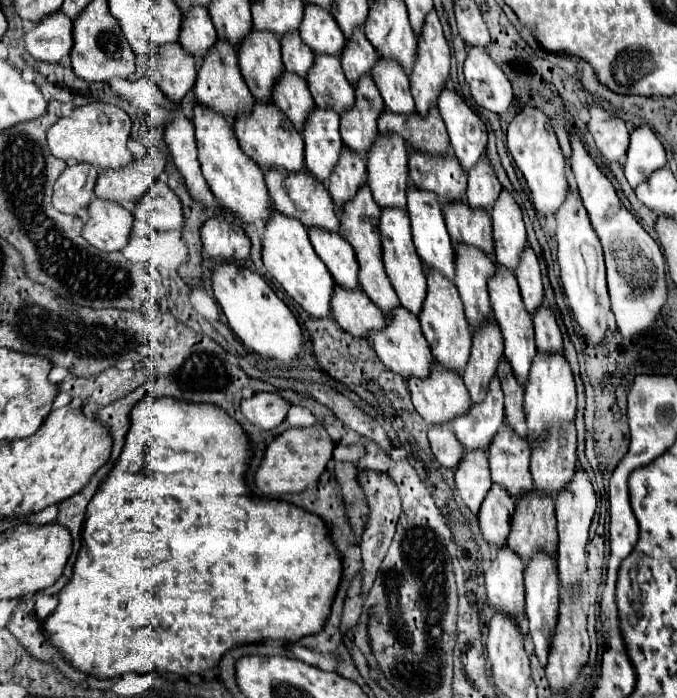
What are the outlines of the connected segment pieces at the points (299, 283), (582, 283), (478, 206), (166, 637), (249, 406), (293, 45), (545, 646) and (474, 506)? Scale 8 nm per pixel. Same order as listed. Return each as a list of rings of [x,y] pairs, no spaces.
[[[273,212],[273,222],[269,222],[269,226],[265,226],[263,230],[263,264],[307,314],[311,314],[313,318],[331,316],[331,298],[335,282],[327,266],[313,250],[307,230],[305,226],[301,226],[301,222],[293,222],[293,218],[281,218],[281,214]]]
[[[569,192],[567,200],[563,202],[561,210],[557,212],[557,244],[559,244],[559,268],[561,268],[561,282],[565,296],[569,298],[569,306],[573,312],[575,322],[579,324],[583,338],[589,346],[599,346],[605,342],[605,334],[609,328],[609,294],[607,294],[607,280],[605,280],[605,262],[601,242],[591,228],[587,210],[577,194]]]
[[[481,158],[481,162],[477,162],[477,166],[473,166],[473,170],[469,170],[467,180],[469,180],[467,204],[475,210],[491,212],[491,208],[503,188],[499,184],[489,160]]]
[[[145,396],[141,402],[137,402],[133,406],[133,410],[131,410],[131,428],[127,432],[123,452],[121,452],[115,468],[101,482],[97,494],[91,498],[91,502],[87,506],[87,520],[83,524],[83,545],[75,560],[75,566],[73,566],[73,576],[71,576],[69,584],[59,592],[59,604],[57,604],[57,608],[43,622],[43,630],[47,632],[51,644],[63,654],[63,658],[75,670],[81,670],[81,672],[91,674],[91,676],[97,676],[97,678],[115,678],[115,676],[119,678],[119,676],[123,676],[127,672],[145,674],[145,672],[157,672],[157,670],[167,670],[167,672],[173,672],[173,674],[179,674],[179,676],[189,676],[189,674],[199,674],[199,672],[211,670],[215,664],[219,664],[221,656],[229,648],[237,646],[237,644],[261,642],[261,640],[299,640],[303,636],[309,636],[309,634],[315,634],[317,630],[321,630],[321,626],[325,624],[325,618],[329,616],[329,610],[331,610],[331,604],[333,604],[333,598],[335,598],[335,592],[337,592],[337,586],[339,586],[339,580],[341,580],[341,556],[333,548],[331,540],[327,538],[327,526],[315,514],[309,514],[303,508],[297,510],[297,506],[285,506],[285,502],[279,502],[279,500],[263,500],[263,498],[253,498],[249,494],[249,488],[247,488],[245,478],[243,478],[245,476],[245,470],[247,470],[249,458],[251,458],[251,450],[249,450],[249,440],[247,440],[245,432],[239,428],[239,424],[233,418],[229,418],[217,406],[211,406],[211,404],[189,404],[189,402],[177,402],[175,398],[151,398],[151,396]]]
[[[257,392],[251,398],[241,402],[243,416],[259,430],[277,428],[285,420],[287,410],[289,410],[289,404],[281,400],[281,396],[267,394],[267,392]]]
[[[293,34],[293,38],[281,38],[281,50],[283,50],[283,64],[285,70],[291,74],[297,74],[301,78],[307,78],[309,70],[313,68],[313,52],[301,42],[299,34]]]
[[[533,558],[529,566],[525,568],[525,594],[527,594],[527,626],[529,626],[529,636],[535,644],[535,656],[539,658],[541,666],[547,666],[549,650],[551,650],[551,640],[555,636],[557,628],[557,610],[559,610],[559,592],[561,584],[557,582],[557,572],[555,572],[555,558]]]
[[[465,454],[455,470],[455,488],[463,500],[463,504],[477,514],[483,498],[491,488],[489,464],[485,454]]]

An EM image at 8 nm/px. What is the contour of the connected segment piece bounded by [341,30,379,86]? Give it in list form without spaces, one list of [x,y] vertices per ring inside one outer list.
[[[357,30],[357,34],[353,34],[353,42],[347,42],[345,54],[341,54],[343,72],[345,72],[345,78],[349,80],[349,84],[357,86],[359,78],[363,74],[371,72],[373,66],[377,64],[377,60],[379,60],[377,50],[373,50],[373,46],[365,38],[363,30]]]

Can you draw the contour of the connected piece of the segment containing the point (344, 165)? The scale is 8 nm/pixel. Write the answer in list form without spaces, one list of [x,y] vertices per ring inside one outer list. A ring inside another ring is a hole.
[[[341,154],[341,162],[337,162],[337,170],[333,170],[333,178],[327,182],[327,190],[341,212],[347,202],[355,198],[361,186],[367,184],[367,162],[365,158],[357,158],[357,154]]]

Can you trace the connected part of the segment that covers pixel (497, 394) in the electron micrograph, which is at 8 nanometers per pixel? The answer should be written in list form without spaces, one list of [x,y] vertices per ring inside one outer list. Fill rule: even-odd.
[[[497,378],[493,380],[493,386],[489,386],[489,394],[485,402],[471,406],[469,414],[465,418],[457,418],[451,424],[451,430],[455,432],[457,440],[461,442],[465,452],[481,450],[487,452],[489,444],[493,442],[493,436],[503,426],[503,394]]]

